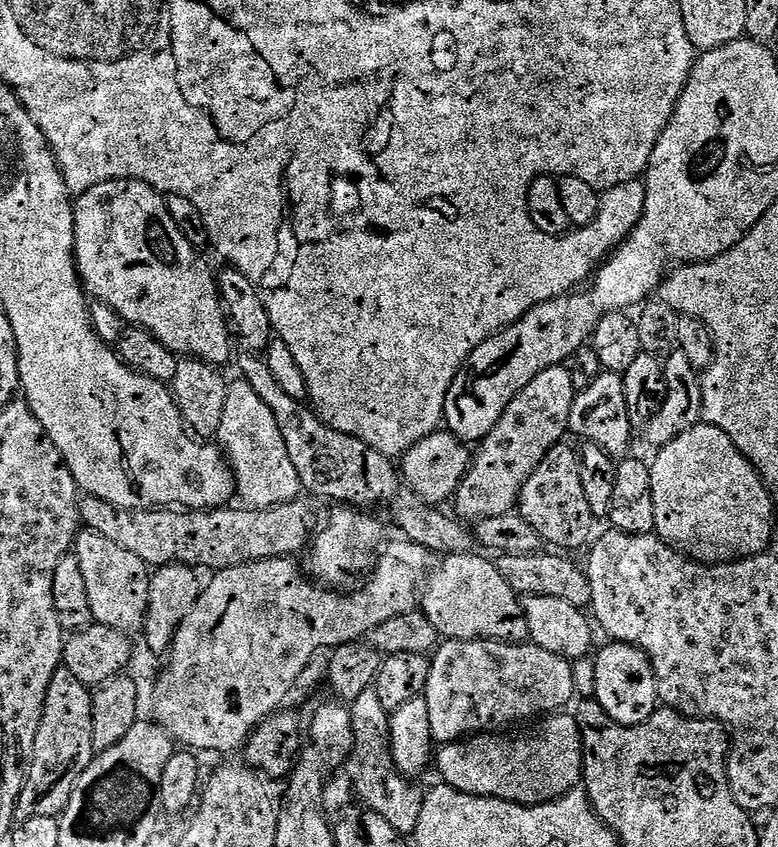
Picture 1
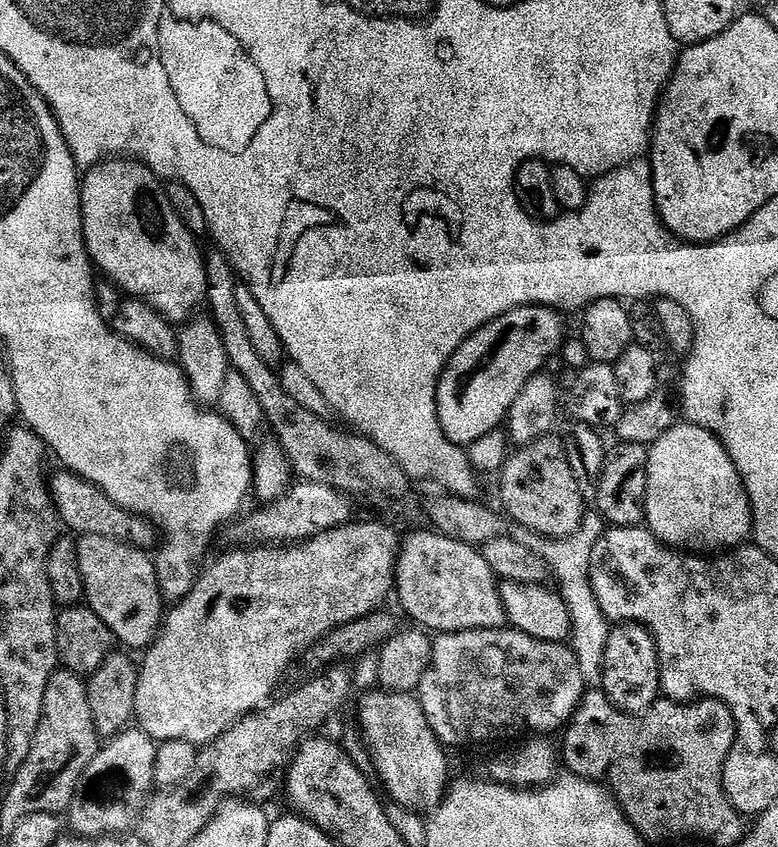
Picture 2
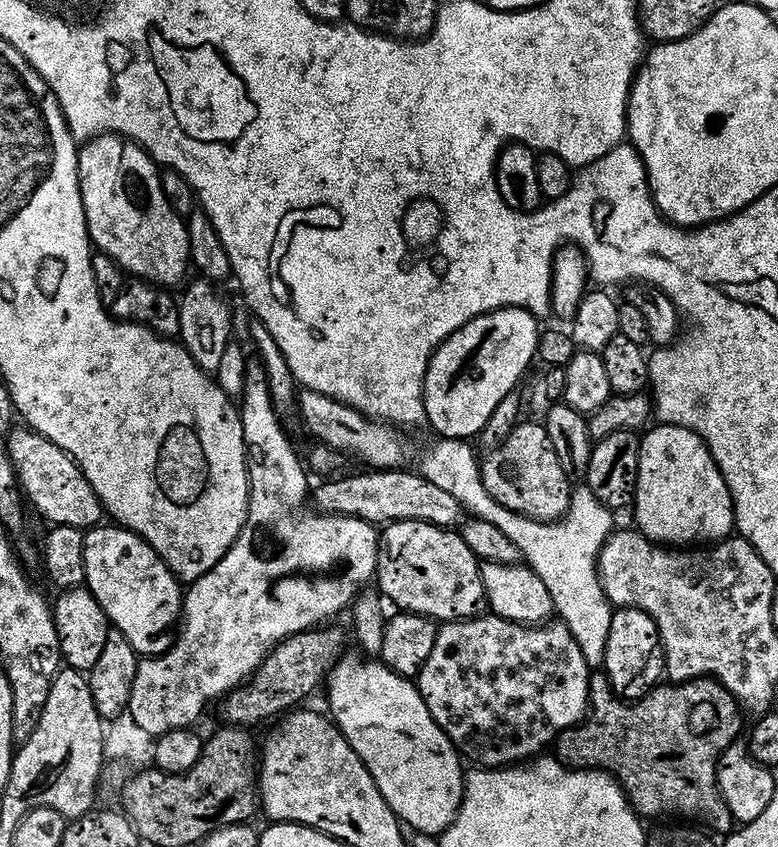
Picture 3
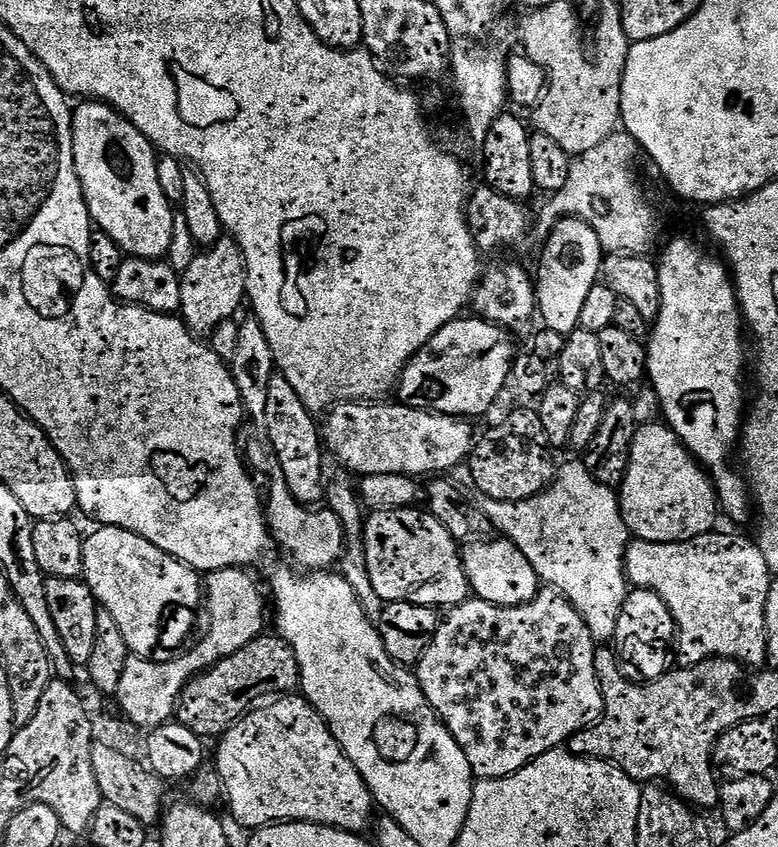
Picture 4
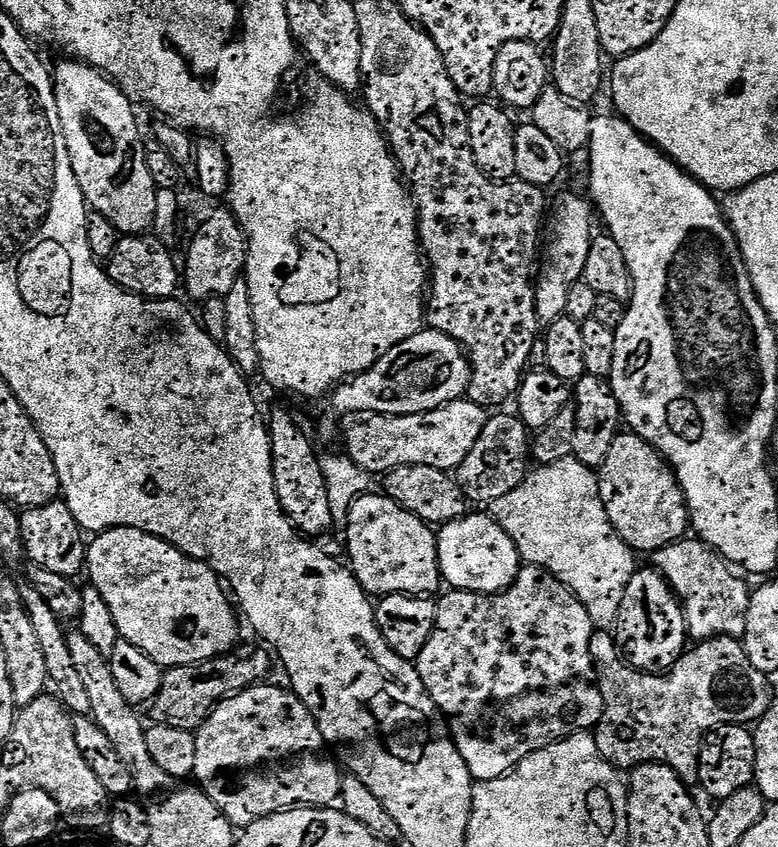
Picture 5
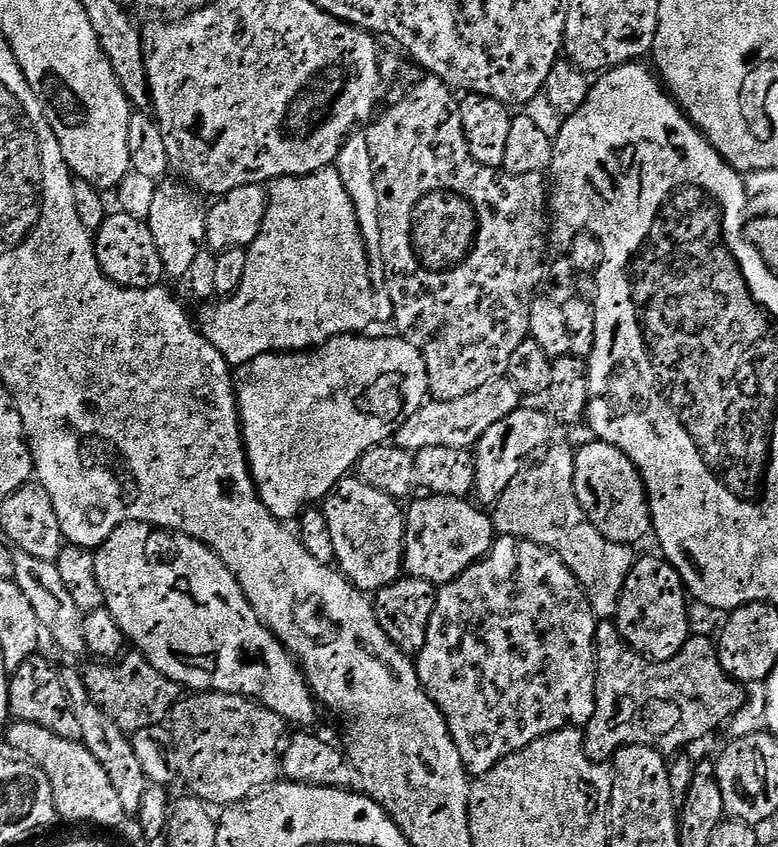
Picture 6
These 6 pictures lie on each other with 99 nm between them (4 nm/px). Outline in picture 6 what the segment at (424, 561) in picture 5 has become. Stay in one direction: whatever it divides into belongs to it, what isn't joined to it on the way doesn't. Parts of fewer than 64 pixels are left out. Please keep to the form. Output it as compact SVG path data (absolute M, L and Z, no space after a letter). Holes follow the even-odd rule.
M349 474L336 483L323 501L322 511L328 523L335 563L352 584L365 594L375 594L401 579L404 567L406 516L393 497ZM367 524L377 524L380 536L364 536Z

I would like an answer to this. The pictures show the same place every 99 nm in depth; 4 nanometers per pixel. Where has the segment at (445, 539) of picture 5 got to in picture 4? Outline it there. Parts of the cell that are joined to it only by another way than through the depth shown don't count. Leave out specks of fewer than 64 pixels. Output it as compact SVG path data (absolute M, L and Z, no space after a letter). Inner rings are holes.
M507 538L499 539L493 544L472 542L463 549L464 574L468 579L471 595L493 608L517 608L529 604L536 593L541 591L542 581L522 550L518 550Z

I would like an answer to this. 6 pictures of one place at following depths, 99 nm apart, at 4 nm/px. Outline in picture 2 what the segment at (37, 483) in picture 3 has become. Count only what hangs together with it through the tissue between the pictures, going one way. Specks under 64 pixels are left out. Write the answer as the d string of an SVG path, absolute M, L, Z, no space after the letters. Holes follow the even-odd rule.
M60 470L50 480L52 502L56 505L56 513L60 516L61 525L65 529L73 528L73 533L80 536L101 536L111 540L122 540L134 548L152 550L158 540L158 529L151 520L143 516L133 516L125 508L112 503L110 497L101 488L96 488L88 480L83 480L74 472Z

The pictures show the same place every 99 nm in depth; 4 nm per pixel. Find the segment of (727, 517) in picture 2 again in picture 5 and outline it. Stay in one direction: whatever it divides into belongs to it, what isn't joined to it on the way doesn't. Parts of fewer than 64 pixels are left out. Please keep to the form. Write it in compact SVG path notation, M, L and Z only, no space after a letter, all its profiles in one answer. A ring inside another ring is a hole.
M624 430L616 435L608 457L598 468L598 477L602 502L605 503L610 522L616 528L617 534L637 553L655 554L667 544L676 543L689 531L688 501L684 499L684 491L680 489L680 483L676 480L672 465L664 459L655 446L637 436L635 432Z

